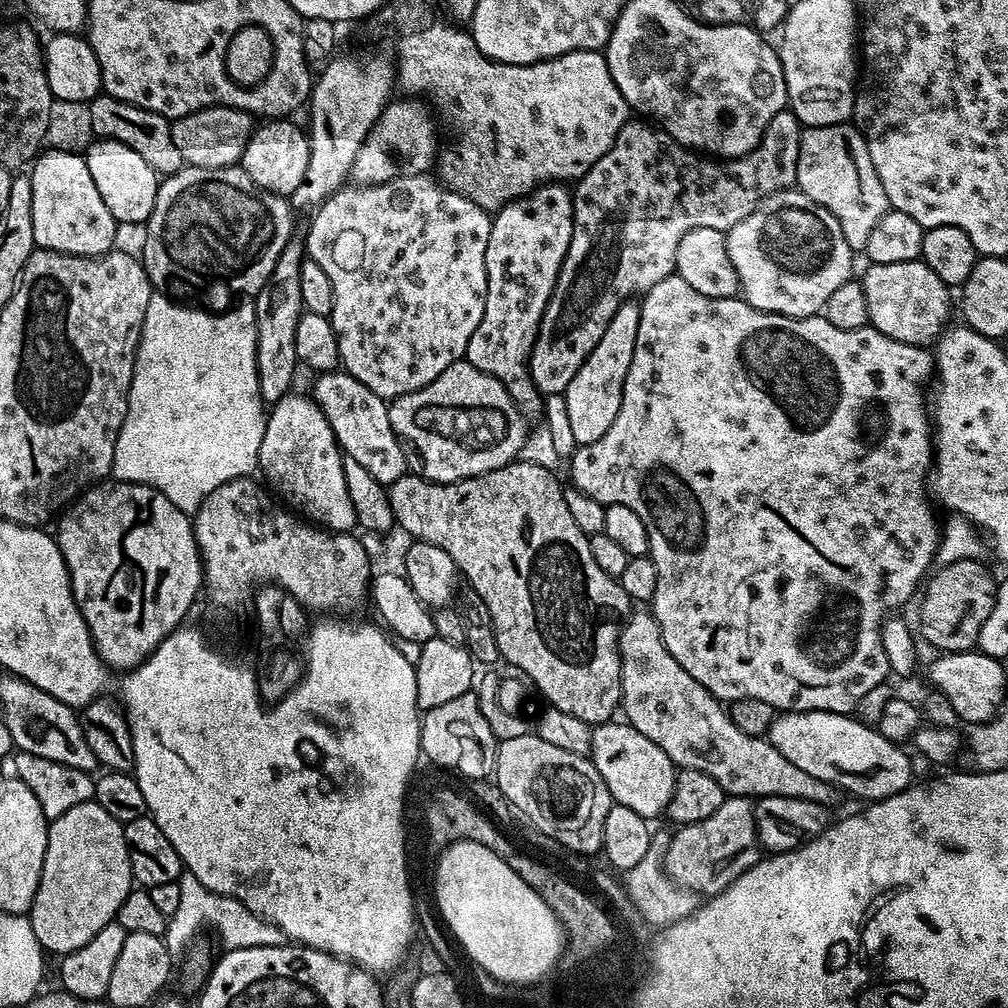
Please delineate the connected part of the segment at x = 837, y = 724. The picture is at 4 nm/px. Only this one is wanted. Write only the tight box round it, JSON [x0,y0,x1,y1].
[767,710,913,802]

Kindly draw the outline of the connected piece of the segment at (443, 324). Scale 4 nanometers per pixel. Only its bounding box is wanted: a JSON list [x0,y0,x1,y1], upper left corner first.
[303,175,492,402]

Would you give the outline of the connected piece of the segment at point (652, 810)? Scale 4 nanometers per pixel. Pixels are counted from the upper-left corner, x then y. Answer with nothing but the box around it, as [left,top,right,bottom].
[592,722,677,822]

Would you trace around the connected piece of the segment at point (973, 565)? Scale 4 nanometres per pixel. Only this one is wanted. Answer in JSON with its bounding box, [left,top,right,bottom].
[918,559,998,653]

